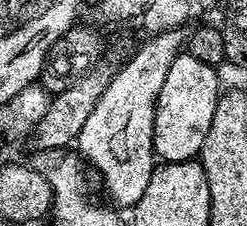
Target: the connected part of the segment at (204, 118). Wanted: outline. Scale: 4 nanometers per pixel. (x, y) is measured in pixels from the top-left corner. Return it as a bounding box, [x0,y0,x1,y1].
[153,53,221,163]

